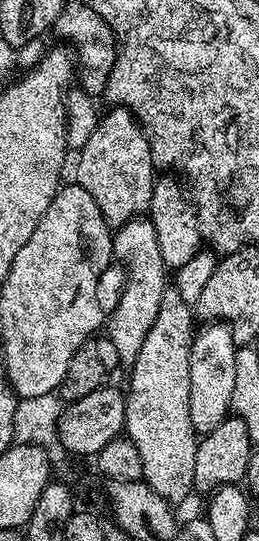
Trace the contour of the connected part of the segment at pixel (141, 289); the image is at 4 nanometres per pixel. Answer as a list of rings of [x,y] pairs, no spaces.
[[[146,217],[119,226],[113,234],[112,249],[113,256],[126,266],[126,281],[124,289],[119,290],[116,306],[107,314],[106,336],[110,343],[114,343],[114,351],[121,362],[131,363],[138,351],[142,351],[146,331],[150,331],[150,327],[154,327],[154,319],[158,319],[158,306],[162,304],[162,295],[168,285],[168,268],[159,250],[157,232]]]

